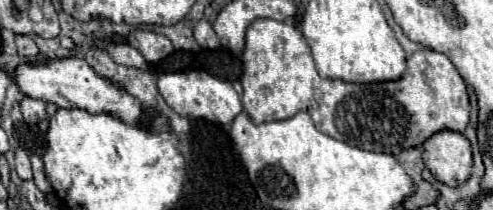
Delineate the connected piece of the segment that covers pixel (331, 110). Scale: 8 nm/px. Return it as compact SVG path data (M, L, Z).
M259 18L247 28L247 44L243 52L243 110L251 116L255 124L285 120L297 112L307 112L315 128L331 138L337 138L345 144L357 146L361 150L373 150L383 154L399 156L403 150L421 146L429 136L441 130L463 132L469 124L469 96L467 86L455 66L445 54L435 50L419 50L407 58L407 70L397 80L371 82L371 84L351 84L343 80L321 78L311 62L311 50L303 34L289 22L277 22L271 18Z

